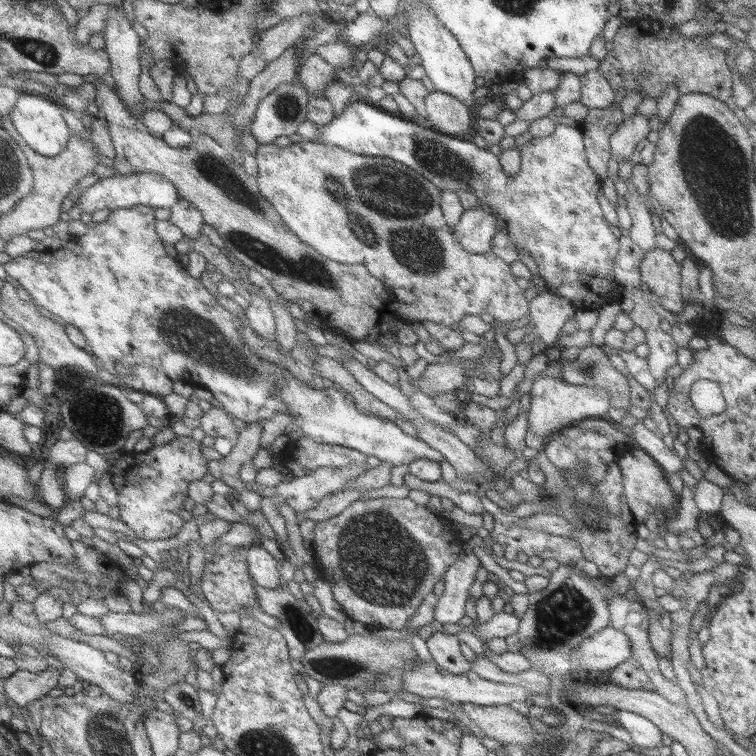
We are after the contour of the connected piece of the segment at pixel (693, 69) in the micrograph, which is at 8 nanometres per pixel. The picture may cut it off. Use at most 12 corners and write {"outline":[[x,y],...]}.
{"outline":[[650,18],[621,26],[597,69],[613,92],[669,87],[728,103],[726,52]]}

